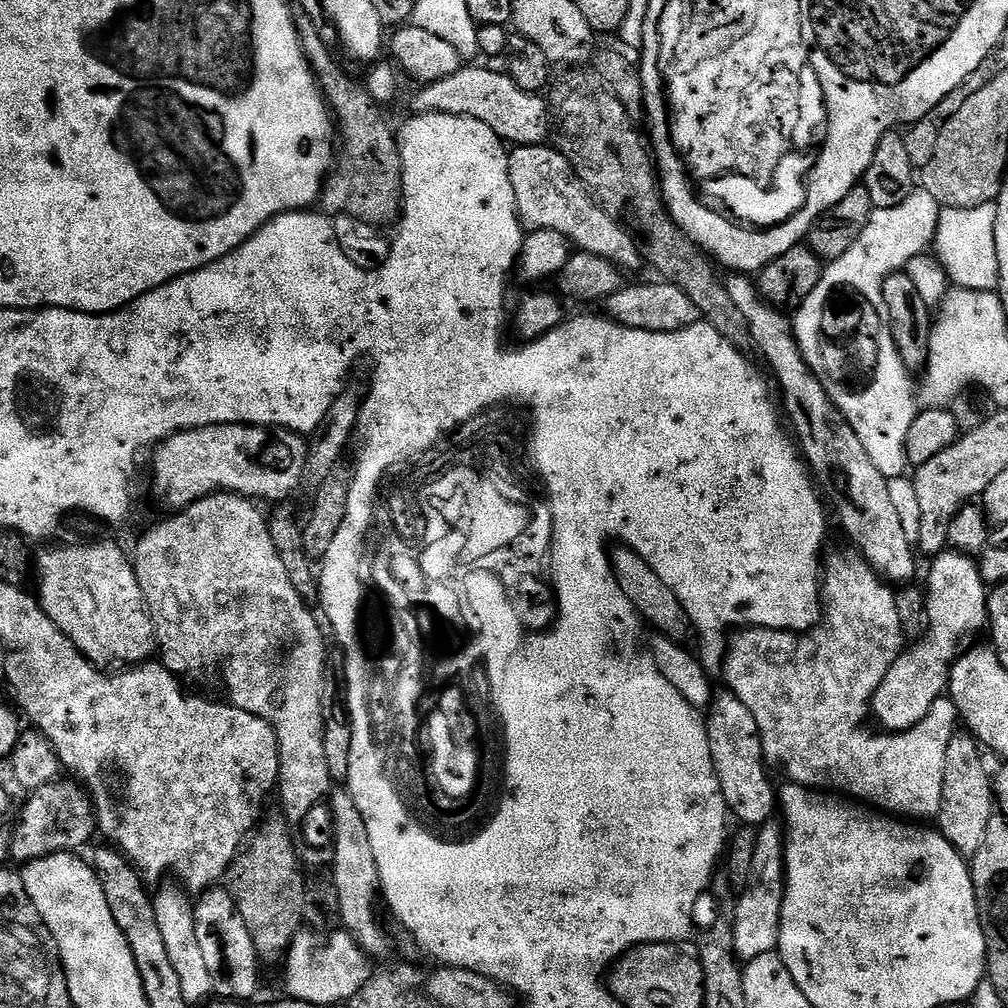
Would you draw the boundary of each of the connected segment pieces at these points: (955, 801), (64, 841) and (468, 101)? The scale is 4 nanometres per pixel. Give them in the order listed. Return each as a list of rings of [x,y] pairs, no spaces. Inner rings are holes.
[[[968,730],[957,731],[955,736],[950,738],[950,747],[946,749],[946,778],[942,782],[942,810],[938,817],[938,830],[958,850],[961,856],[971,858],[978,854],[982,846],[982,838],[986,838],[986,826],[990,822],[994,811],[994,793],[992,791],[993,777],[988,776],[984,769],[984,760],[980,757],[982,748],[977,743],[976,737]]]
[[[75,779],[60,780],[57,784],[44,782],[40,789],[28,800],[24,813],[20,816],[20,825],[12,832],[12,854],[11,859],[17,860],[20,866],[28,864],[31,860],[41,860],[47,856],[53,856],[59,852],[79,853],[79,848],[84,848],[95,837],[98,832],[96,823],[96,809],[92,806],[92,798],[87,791]]]
[[[461,66],[450,78],[436,80],[433,84],[425,84],[417,87],[416,93],[412,96],[412,112],[441,112],[442,114],[458,114],[459,116],[469,116],[478,122],[486,122],[498,138],[512,146],[534,146],[544,144],[550,136],[550,104],[539,92],[527,92],[514,82],[512,77],[503,71],[495,72],[492,68],[468,68]]]

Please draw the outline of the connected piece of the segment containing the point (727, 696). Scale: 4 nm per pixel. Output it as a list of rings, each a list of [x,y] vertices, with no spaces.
[[[723,691],[715,693],[706,712],[710,758],[714,758],[714,770],[729,813],[735,819],[737,816],[741,825],[759,826],[777,815],[778,792],[768,781],[770,768],[764,759],[764,747],[754,714],[746,710],[746,702],[742,702],[732,691]]]

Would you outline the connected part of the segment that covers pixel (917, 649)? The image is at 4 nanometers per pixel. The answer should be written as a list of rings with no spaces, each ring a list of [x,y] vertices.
[[[945,550],[931,557],[929,564],[926,595],[930,626],[920,640],[909,643],[897,656],[872,699],[871,715],[874,720],[876,716],[884,732],[905,732],[930,714],[930,706],[941,700],[949,687],[949,672],[965,647],[964,640],[983,628],[985,631],[990,624],[990,588],[973,557]]]

